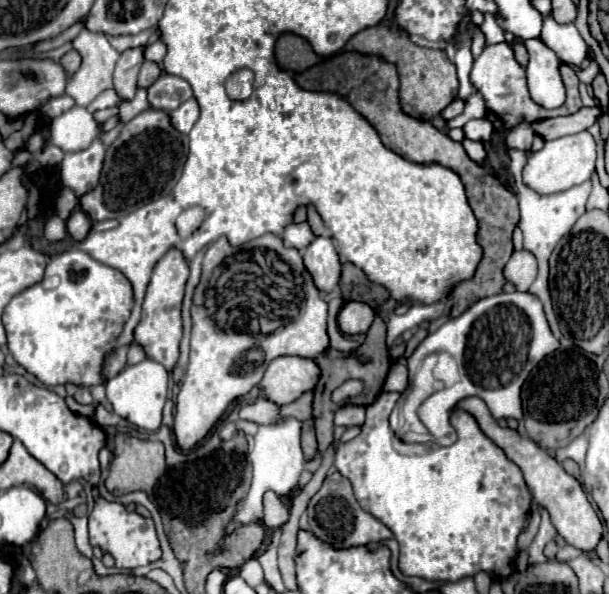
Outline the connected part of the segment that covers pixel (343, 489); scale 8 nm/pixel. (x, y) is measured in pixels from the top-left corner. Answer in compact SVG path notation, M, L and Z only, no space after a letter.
M332 473L326 477L322 489L310 499L308 503L308 529L320 539L330 543L336 549L350 549L350 547L360 547L370 541L382 541L390 539L392 531L376 521L370 513L366 513L352 491L352 485L346 477L340 477L340 473Z

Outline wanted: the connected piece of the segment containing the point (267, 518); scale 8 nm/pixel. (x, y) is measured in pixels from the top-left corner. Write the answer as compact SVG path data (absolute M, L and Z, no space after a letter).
M274 493L264 495L264 527L272 531L280 529L288 521L288 515L288 507L280 497L276 497Z

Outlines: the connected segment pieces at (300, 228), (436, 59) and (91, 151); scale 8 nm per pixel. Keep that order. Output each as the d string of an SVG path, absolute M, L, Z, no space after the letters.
M306 221L304 223L290 223L284 227L284 233L282 233L284 245L294 247L298 251L304 251L310 245L312 237L314 237L314 233Z
M382 21L376 27L368 27L360 31L356 37L348 41L350 51L360 51L366 55L382 55L386 61L394 63L400 73L400 105L404 113L420 119L434 119L440 109L444 109L450 101L456 99L458 93L458 79L456 67L448 59L444 49L420 47L410 41L408 35L394 29L388 21Z
M96 139L84 151L66 153L62 167L60 167L62 185L72 189L76 197L90 193L98 185L102 161L104 161L104 151L106 151L106 147L102 145L100 139Z

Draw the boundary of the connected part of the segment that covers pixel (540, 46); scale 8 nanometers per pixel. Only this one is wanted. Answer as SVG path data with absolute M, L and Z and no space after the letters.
M540 39L524 41L530 61L526 65L530 96L544 107L544 97L566 97L560 79L560 61L552 49L548 49Z

